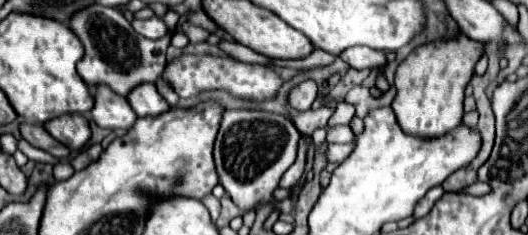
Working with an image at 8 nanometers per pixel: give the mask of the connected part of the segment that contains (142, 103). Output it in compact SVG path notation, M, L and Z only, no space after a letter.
M141 84L139 88L133 88L133 92L129 92L129 104L135 110L137 116L155 116L161 114L165 110L169 110L169 104L165 104L163 96L157 92L155 84Z

